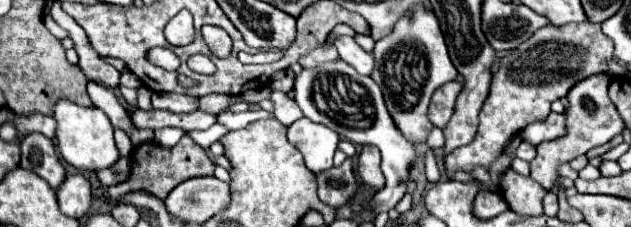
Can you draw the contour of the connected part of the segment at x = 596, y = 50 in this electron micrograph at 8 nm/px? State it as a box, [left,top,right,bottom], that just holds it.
[445,21,613,179]

